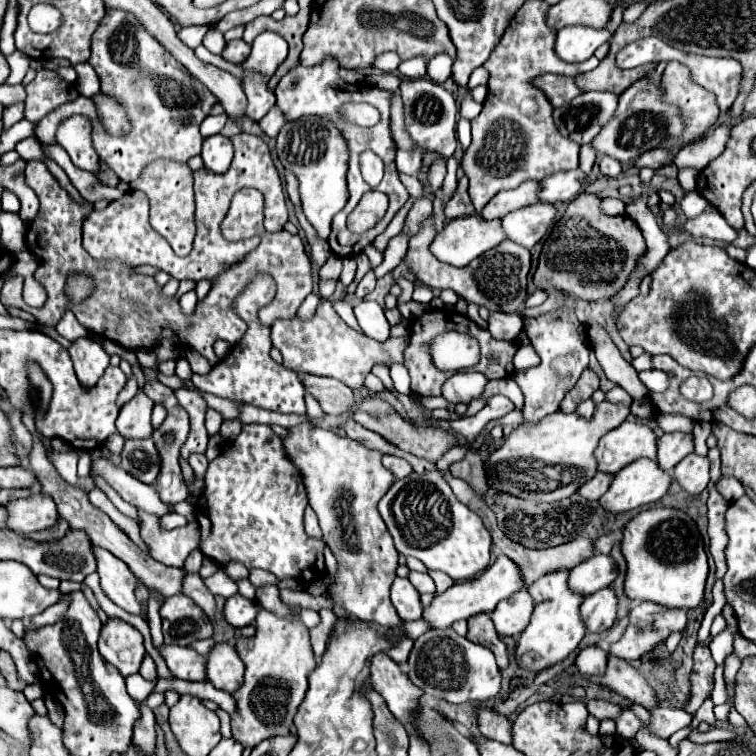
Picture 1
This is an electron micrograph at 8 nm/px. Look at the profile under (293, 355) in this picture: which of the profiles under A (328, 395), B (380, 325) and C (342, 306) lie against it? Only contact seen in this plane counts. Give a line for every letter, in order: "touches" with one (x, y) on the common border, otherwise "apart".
A: touches (328, 376)
B: touches (373, 338)
C: touches (342, 319)

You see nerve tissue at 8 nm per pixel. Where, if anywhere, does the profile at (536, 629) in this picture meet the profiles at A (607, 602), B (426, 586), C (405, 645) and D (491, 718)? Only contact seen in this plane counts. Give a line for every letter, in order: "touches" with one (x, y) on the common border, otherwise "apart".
A: touches (580, 615)
B: apart
C: apart
D: apart

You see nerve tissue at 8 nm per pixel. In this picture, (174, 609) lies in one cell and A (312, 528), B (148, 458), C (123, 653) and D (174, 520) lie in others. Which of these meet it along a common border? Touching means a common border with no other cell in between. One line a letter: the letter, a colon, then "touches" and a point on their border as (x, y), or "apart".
A: apart
B: apart
C: apart
D: apart

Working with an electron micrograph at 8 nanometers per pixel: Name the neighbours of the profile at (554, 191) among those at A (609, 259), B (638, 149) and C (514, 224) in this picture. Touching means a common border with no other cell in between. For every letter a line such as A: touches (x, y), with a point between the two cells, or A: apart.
A: touches (573, 198)
B: apart
C: touches (548, 203)

